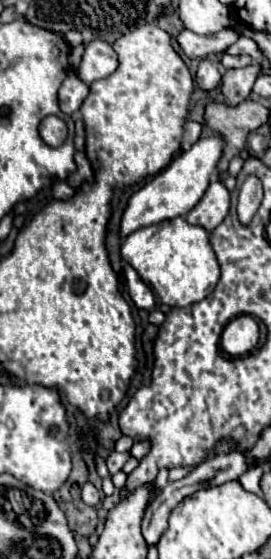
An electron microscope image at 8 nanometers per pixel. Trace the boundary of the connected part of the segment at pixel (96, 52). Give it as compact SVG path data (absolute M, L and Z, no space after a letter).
M94 40L86 46L78 76L86 84L92 84L96 80L114 74L116 70L118 70L118 54L114 52L114 48L104 40Z

